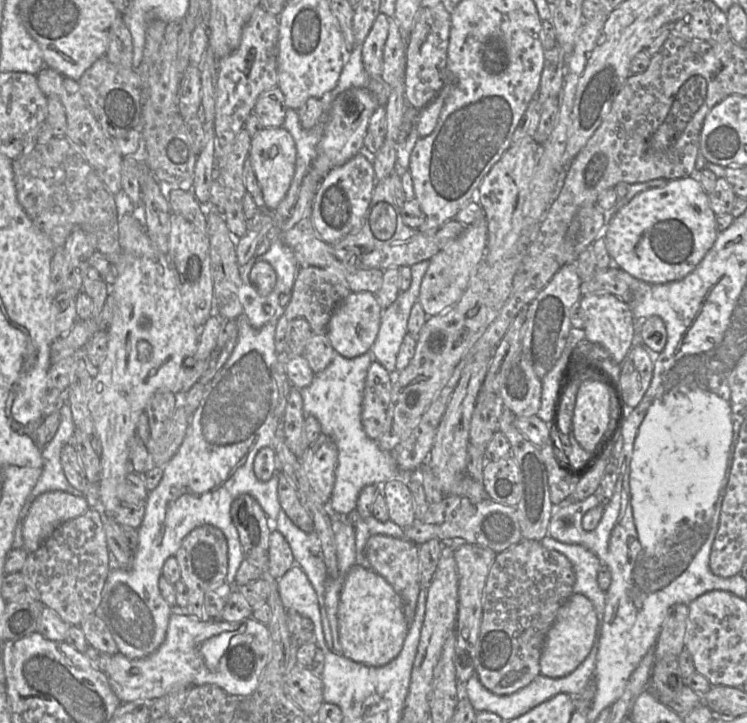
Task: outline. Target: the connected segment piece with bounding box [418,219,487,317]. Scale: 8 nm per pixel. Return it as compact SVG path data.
M484 219L466 226L458 238L429 260L429 267L422 279L418 298L428 317L442 314L460 301L469 284L471 271L483 258L486 247L487 222Z

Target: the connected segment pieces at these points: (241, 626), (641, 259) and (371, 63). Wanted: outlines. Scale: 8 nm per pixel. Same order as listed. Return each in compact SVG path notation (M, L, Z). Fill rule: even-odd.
M174 609L166 638L154 653L142 659L131 659L117 653L111 656L104 672L121 703L156 700L173 690L203 684L214 684L229 695L248 698L256 690L271 652L268 626L251 617L227 622L222 619L199 619Z
M687 176L635 195L607 221L602 235L614 265L646 283L665 284L683 279L702 261L718 235L716 216L710 207L709 194L699 181Z
M380 13L362 44L362 62L368 76L381 80L383 69L383 49L388 37L389 17Z

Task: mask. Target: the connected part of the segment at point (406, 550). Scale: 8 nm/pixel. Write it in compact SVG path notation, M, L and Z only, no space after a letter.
M372 535L365 545L365 556L370 569L381 575L400 596L403 604L403 613L410 623L412 622L417 600L421 589L418 545L405 538L396 538L385 535Z

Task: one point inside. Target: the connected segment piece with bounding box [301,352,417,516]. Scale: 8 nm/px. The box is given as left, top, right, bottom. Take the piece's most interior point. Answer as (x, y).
(334, 397)

